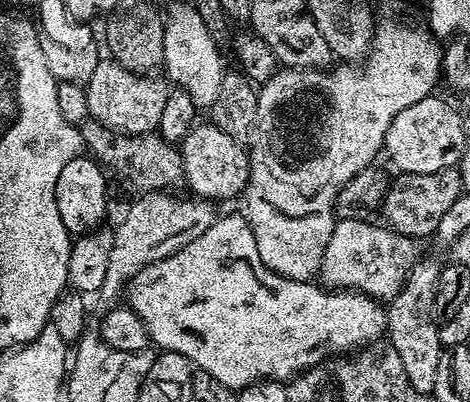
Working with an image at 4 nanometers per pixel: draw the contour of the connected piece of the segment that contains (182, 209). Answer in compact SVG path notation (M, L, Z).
M162 190L145 192L139 196L140 200L125 213L124 220L118 225L115 224L112 233L114 245L110 249L110 261L108 262L109 272L128 271L127 273L135 273L141 271L146 265L170 257L178 249L190 245L190 241L202 237L202 233L206 233L206 229L210 229L210 225L216 222L218 210L216 211L217 204L215 202L199 197L183 199L182 196L176 194L180 193L169 193L167 190Z

